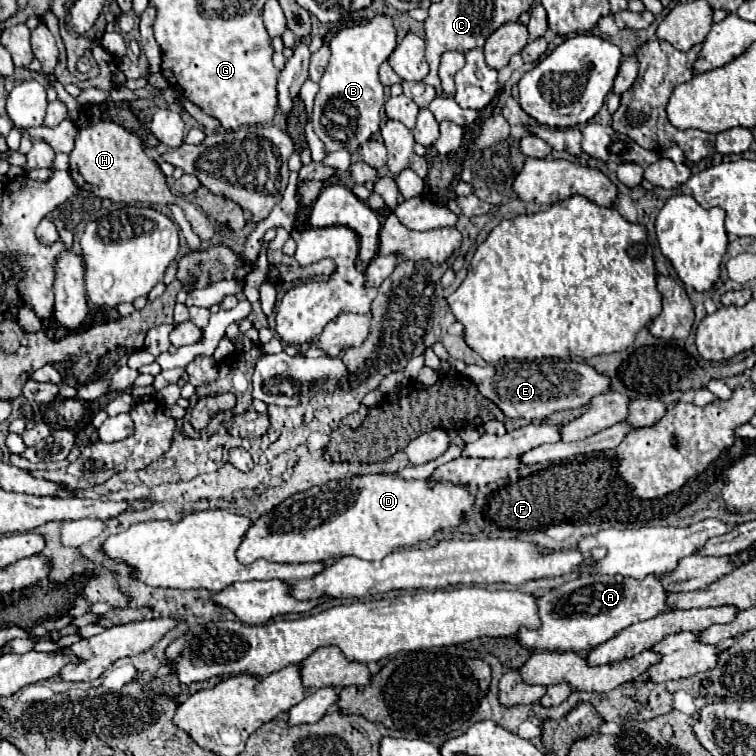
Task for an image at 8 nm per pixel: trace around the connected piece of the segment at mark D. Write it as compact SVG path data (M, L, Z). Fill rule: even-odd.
M382 472L352 476L350 480L332 480L286 498L282 504L256 520L248 530L244 544L240 544L236 556L242 564L252 564L258 558L292 564L320 562L346 554L354 554L364 560L382 560L386 554L398 548L408 548L422 540L430 540L438 530L460 526L464 522L464 514L472 510L474 500L476 496L468 484L452 484L448 480L438 480L434 486L428 486L428 480L406 480L398 474Z

